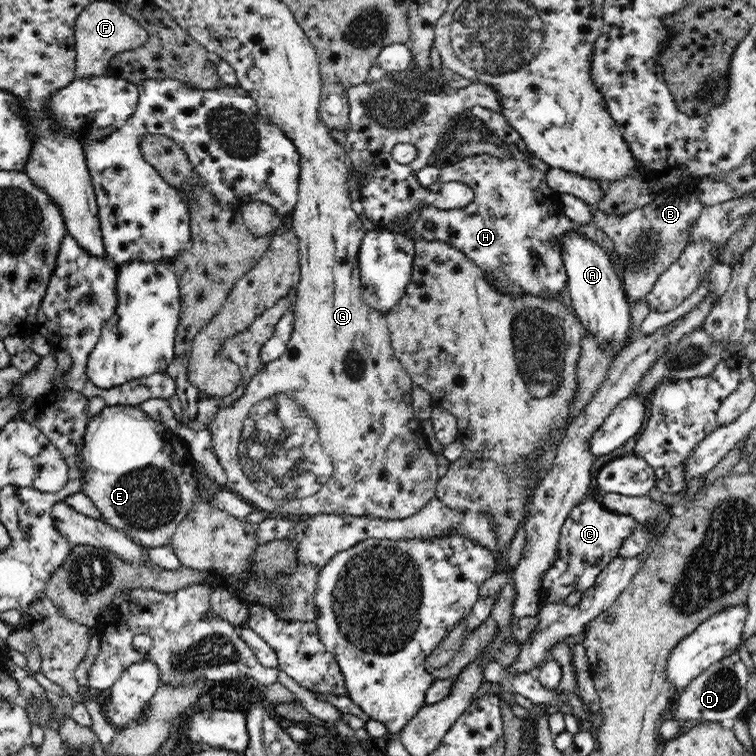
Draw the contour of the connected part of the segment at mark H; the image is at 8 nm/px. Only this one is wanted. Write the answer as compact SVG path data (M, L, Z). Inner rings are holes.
M488 154L473 155L452 166L442 167L437 180L428 187L431 191L437 191L446 181L463 181L472 188L474 202L456 210L424 205L411 224L411 234L457 248L479 266L481 272L485 272L489 284L509 296L531 294L545 300L561 298L568 280L562 258L562 236L568 232L579 232L586 240L601 246L620 275L630 262L638 268L648 262L644 249L634 251L629 261L620 259L614 241L603 230L570 219L564 212L561 195L548 186L544 171L526 165L520 157L504 161ZM427 222L433 223L433 229L425 227Z

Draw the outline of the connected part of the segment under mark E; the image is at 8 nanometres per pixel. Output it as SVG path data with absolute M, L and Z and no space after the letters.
M108 406L90 417L81 450L85 477L81 490L102 513L102 520L126 533L134 544L147 548L170 545L176 526L194 506L195 460L186 443L170 428L152 420L138 407Z

